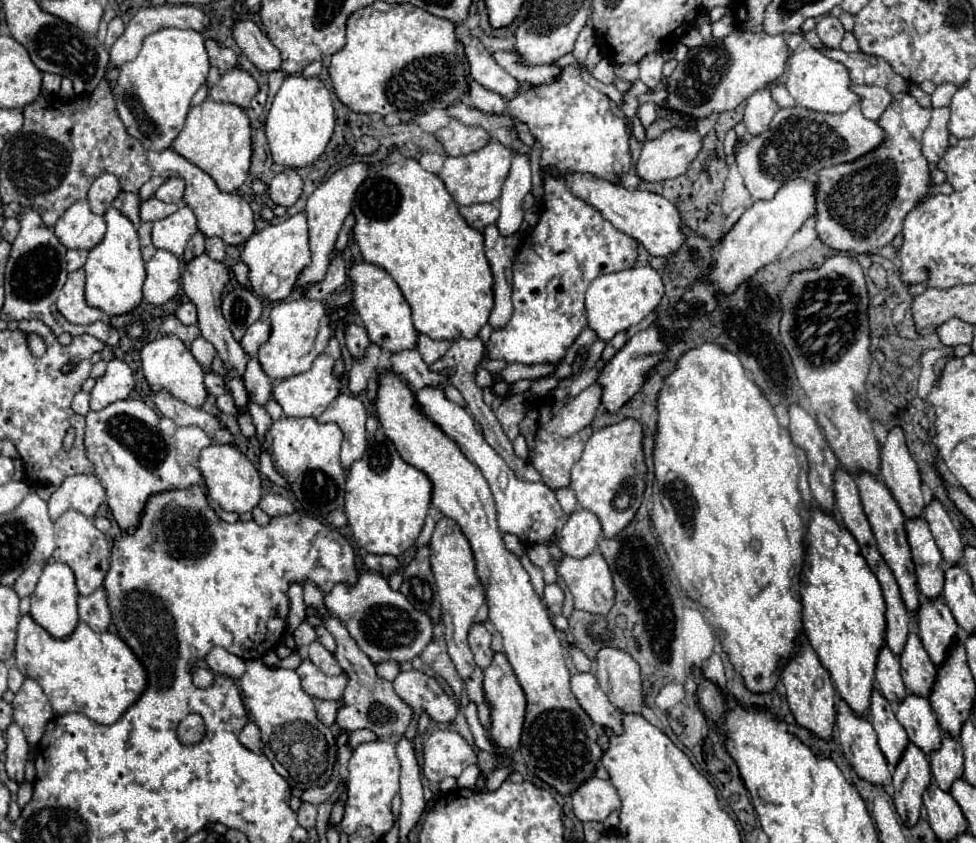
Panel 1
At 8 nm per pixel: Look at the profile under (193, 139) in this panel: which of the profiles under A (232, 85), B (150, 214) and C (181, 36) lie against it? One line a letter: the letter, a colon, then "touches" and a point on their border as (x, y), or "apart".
A: touches (227, 102)
B: apart
C: touches (181, 129)

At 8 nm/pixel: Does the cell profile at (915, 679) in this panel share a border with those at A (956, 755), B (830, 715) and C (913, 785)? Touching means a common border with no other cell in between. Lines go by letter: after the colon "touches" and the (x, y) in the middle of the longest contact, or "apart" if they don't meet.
A: apart
B: apart
C: apart

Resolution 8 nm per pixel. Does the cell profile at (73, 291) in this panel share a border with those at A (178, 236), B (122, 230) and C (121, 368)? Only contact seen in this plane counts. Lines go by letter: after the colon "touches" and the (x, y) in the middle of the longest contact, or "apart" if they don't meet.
A: apart
B: touches (86, 300)
C: apart

